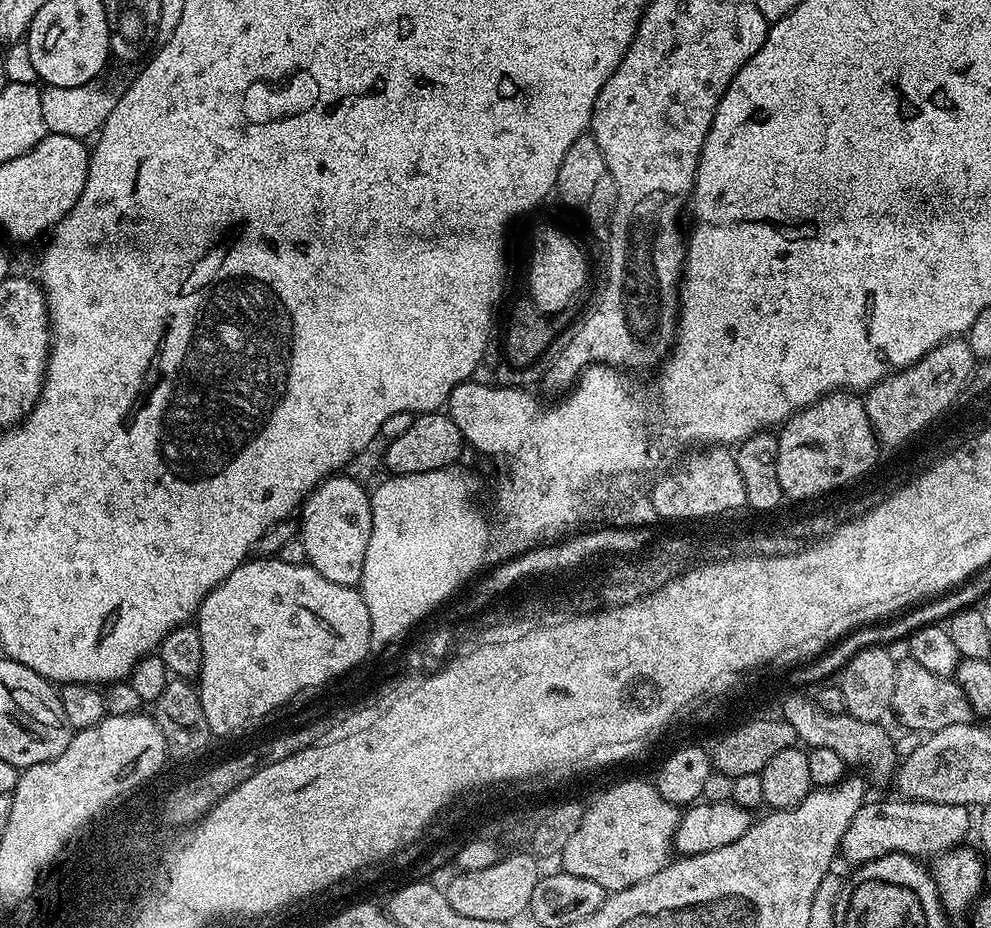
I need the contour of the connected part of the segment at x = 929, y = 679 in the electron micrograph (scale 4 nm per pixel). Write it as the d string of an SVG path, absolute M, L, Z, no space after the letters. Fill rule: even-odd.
M904 658L896 665L896 677L894 678L894 698L892 699L891 711L908 728L913 728L919 734L931 734L938 730L946 730L946 726L955 724L967 724L973 719L974 713L966 694L964 685L956 683L955 679L938 674L930 674L923 666L918 666L910 658Z

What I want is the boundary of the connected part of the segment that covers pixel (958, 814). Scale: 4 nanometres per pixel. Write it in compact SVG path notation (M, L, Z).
M869 799L854 814L850 826L840 844L842 856L852 866L868 864L871 860L882 858L886 854L905 852L907 856L917 858L935 858L941 852L950 852L965 843L968 831L973 831L974 816L962 804L935 804L921 800L872 800Z

